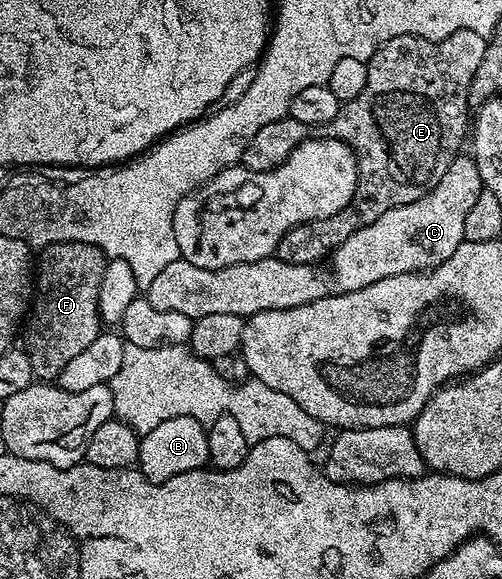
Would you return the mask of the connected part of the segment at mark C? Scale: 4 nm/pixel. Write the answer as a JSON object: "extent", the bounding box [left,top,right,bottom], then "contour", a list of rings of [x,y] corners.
{"extent":[146,153,484,321],"contour":[[[461,153],[450,169],[446,169],[442,181],[438,181],[428,194],[418,201],[410,201],[410,205],[398,205],[398,209],[382,213],[378,221],[370,221],[370,225],[350,233],[350,237],[346,237],[346,241],[332,252],[329,271],[324,265],[294,265],[275,257],[222,269],[202,269],[179,258],[170,261],[170,265],[150,281],[146,298],[154,309],[186,313],[186,317],[194,321],[210,313],[234,313],[247,317],[270,309],[294,309],[327,295],[357,291],[386,277],[423,273],[442,265],[442,261],[446,261],[450,253],[464,242],[466,213],[470,213],[482,190],[484,182],[478,173],[476,160],[471,154]]]}

